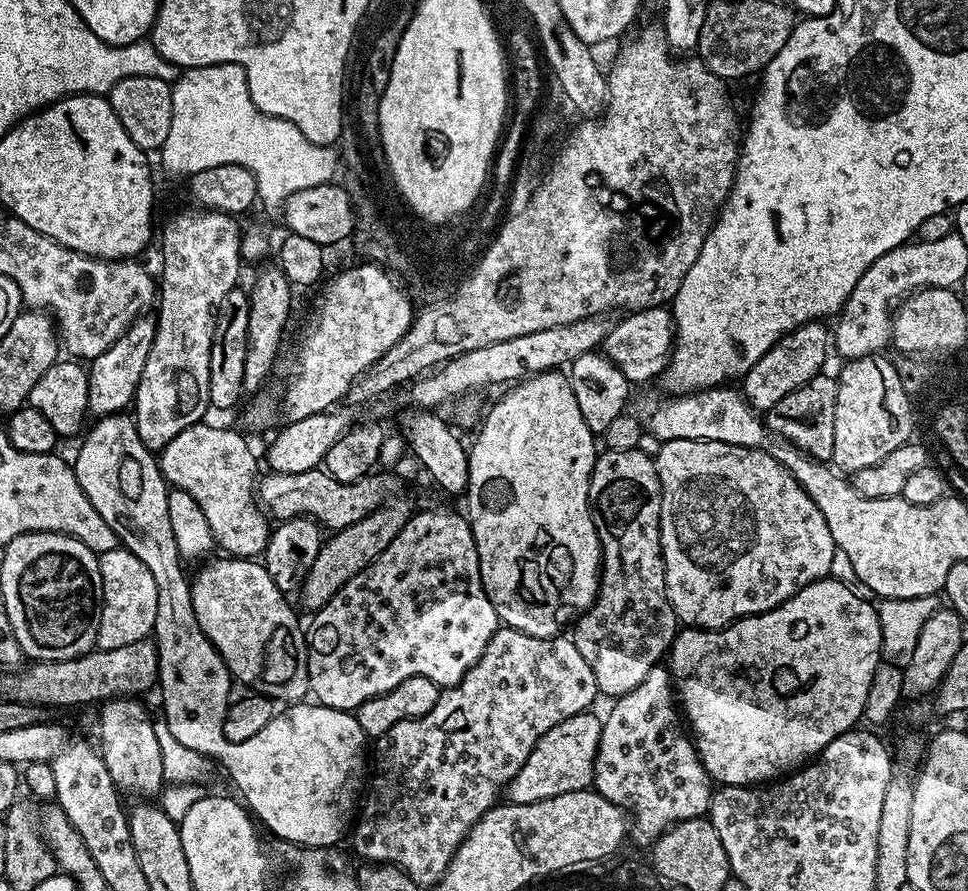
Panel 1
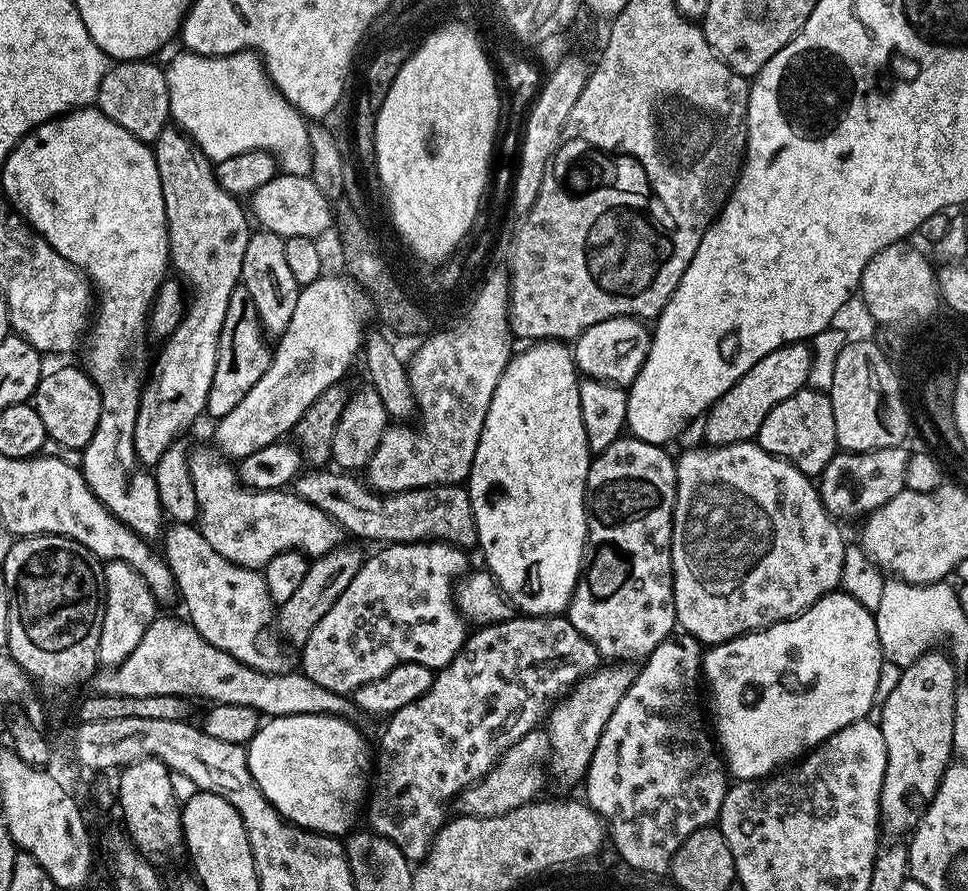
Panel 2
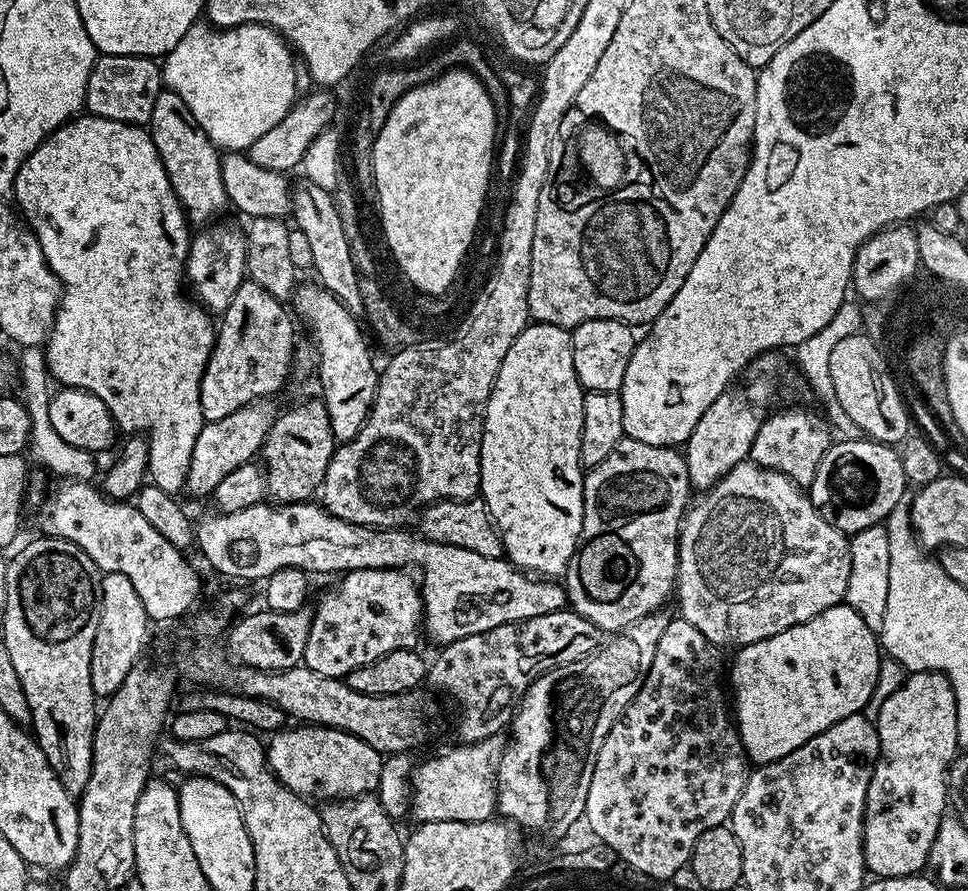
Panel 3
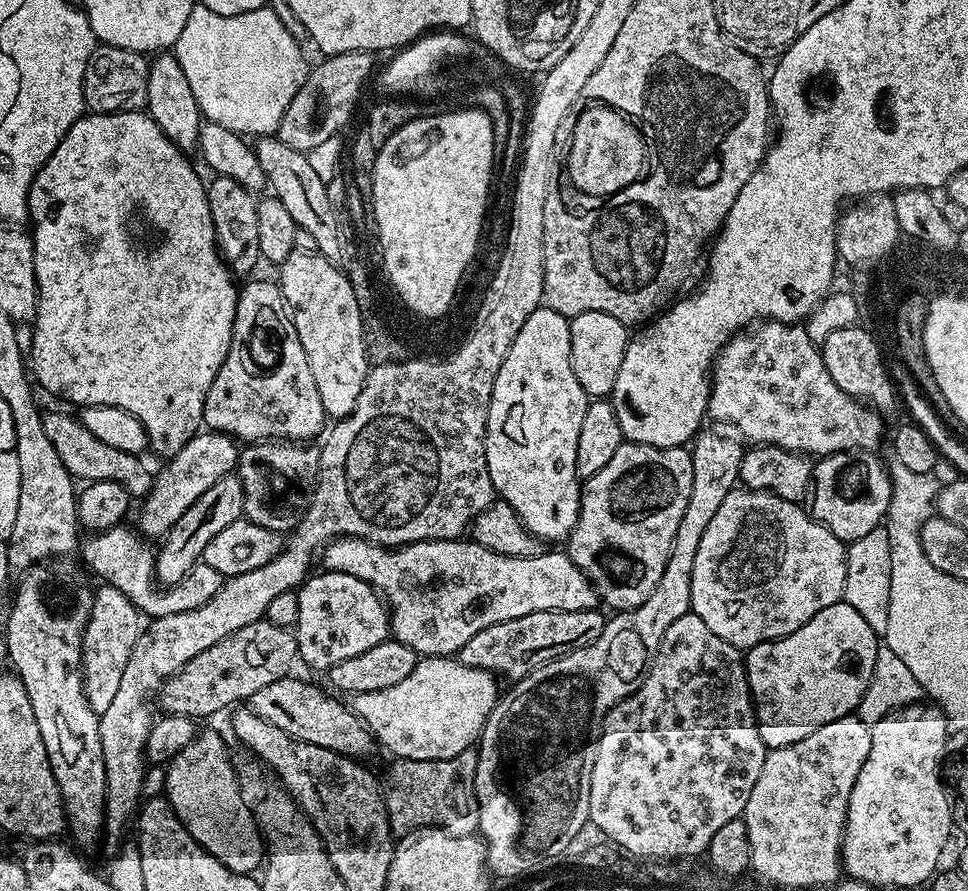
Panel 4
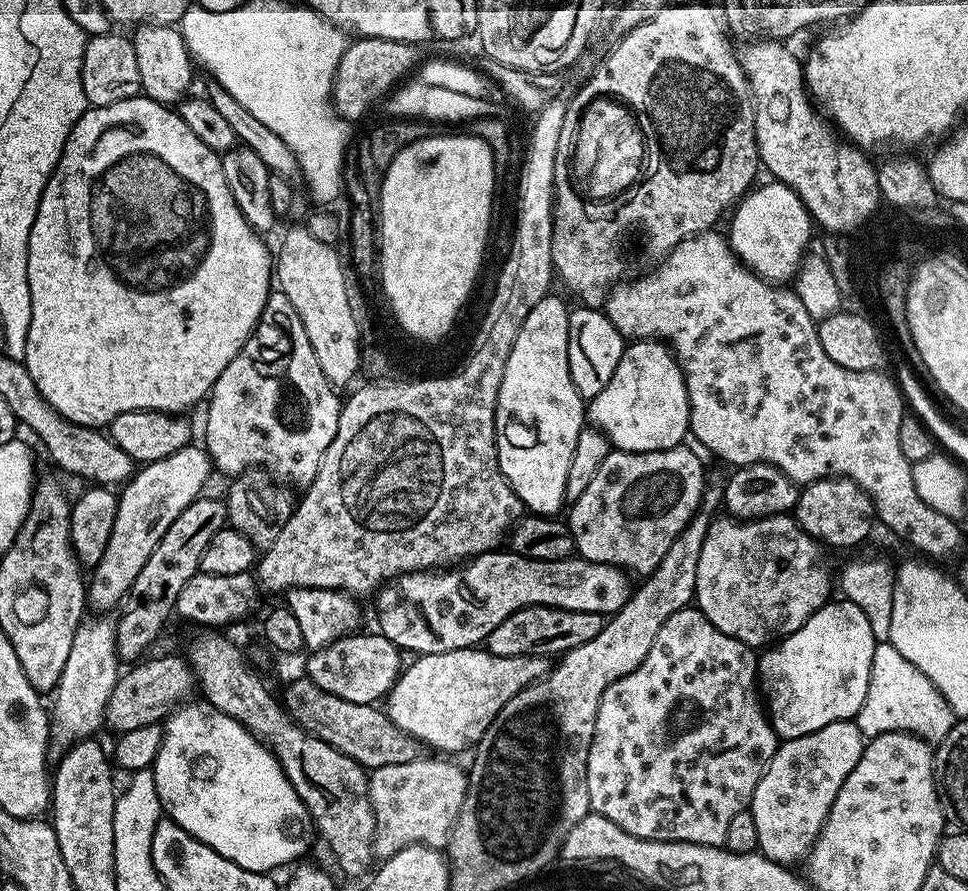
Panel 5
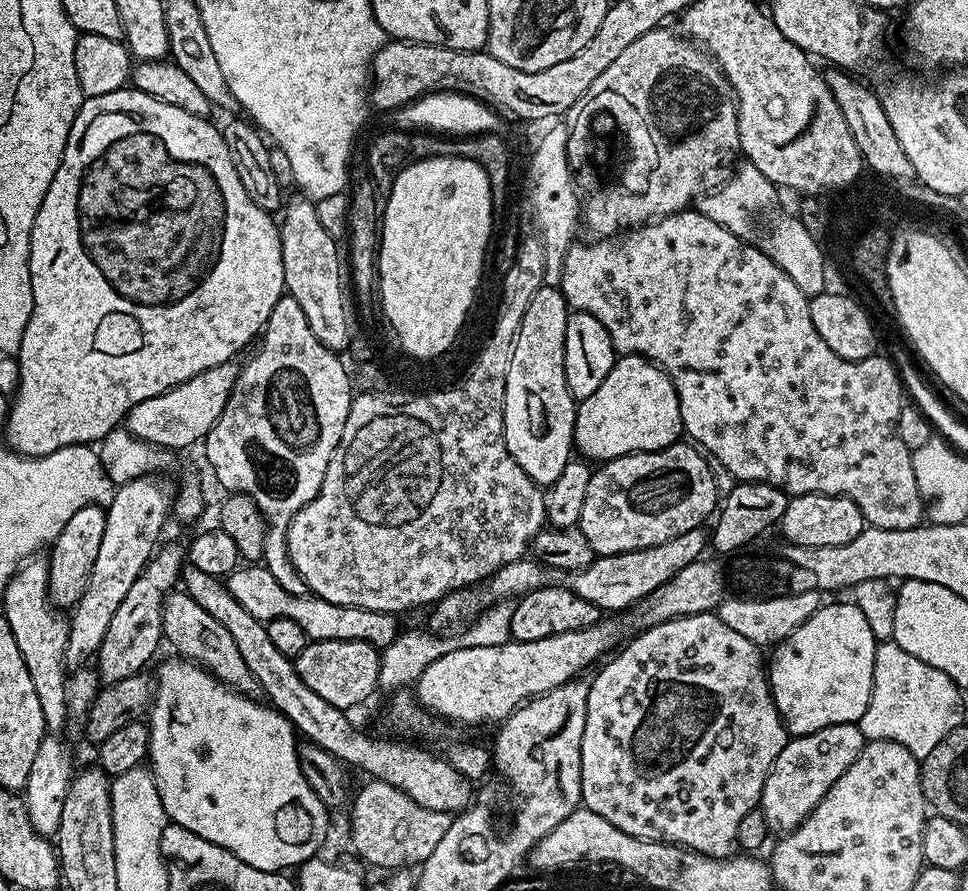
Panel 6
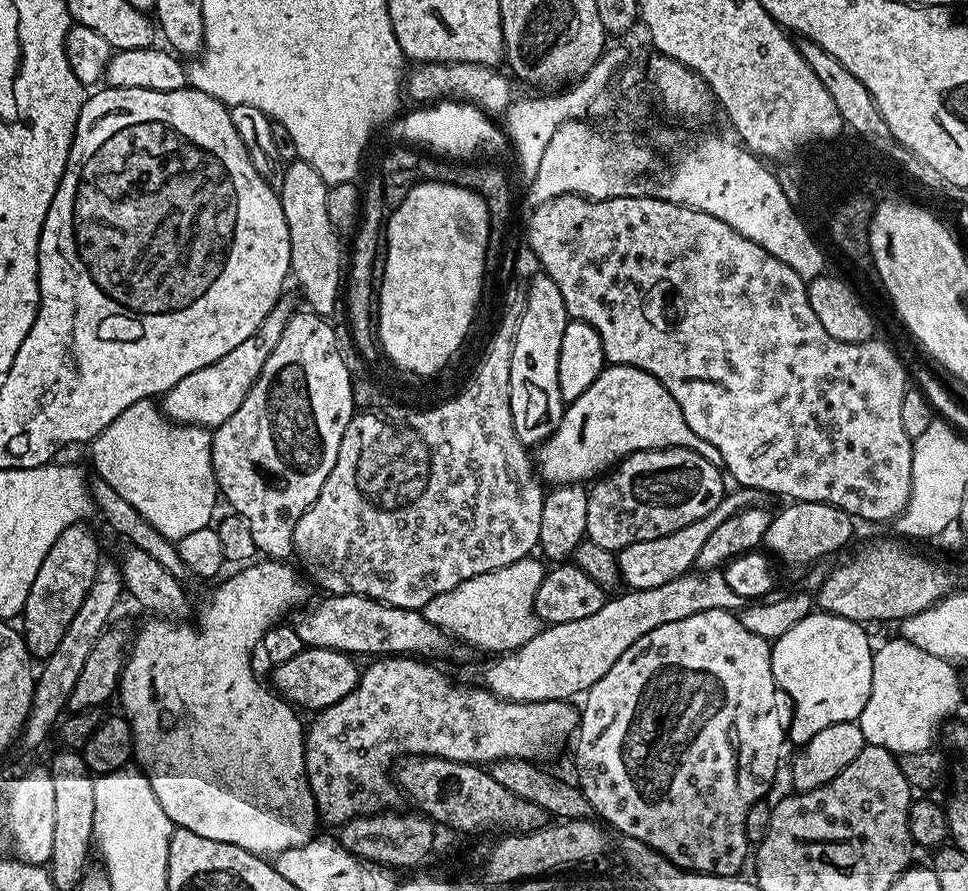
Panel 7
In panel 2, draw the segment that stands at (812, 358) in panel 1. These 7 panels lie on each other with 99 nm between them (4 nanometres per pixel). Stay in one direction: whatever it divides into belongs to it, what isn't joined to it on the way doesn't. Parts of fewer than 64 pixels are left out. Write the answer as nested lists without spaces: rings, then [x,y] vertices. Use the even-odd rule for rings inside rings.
[[[807,343],[787,344],[762,358],[726,394],[720,401],[708,409],[703,417],[704,436],[709,445],[740,444],[744,440],[752,440],[758,434],[762,422],[766,422],[766,414],[778,406],[786,398],[790,398],[799,388],[805,387],[810,378],[812,365],[812,349]]]

